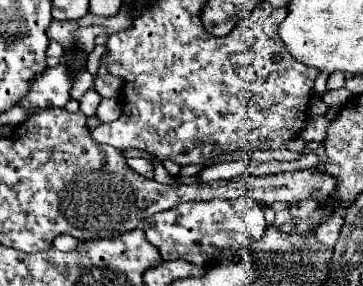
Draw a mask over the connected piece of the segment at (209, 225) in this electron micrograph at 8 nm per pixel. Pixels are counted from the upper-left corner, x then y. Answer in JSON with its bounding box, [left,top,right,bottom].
[141,197,267,267]

